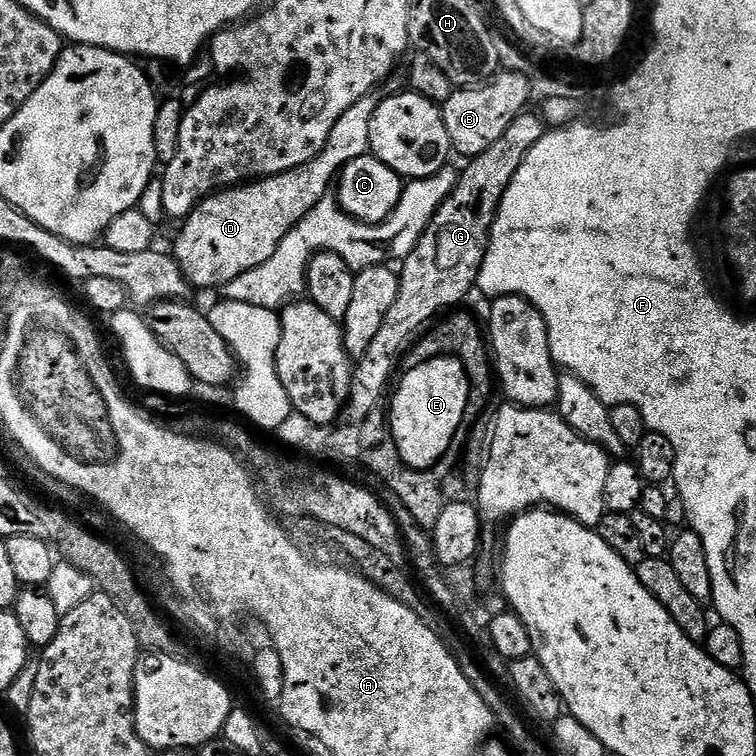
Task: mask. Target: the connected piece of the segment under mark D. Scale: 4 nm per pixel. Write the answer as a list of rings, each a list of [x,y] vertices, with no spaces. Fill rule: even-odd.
[[[364,96],[330,130],[326,146],[310,162],[277,176],[245,182],[208,197],[183,221],[174,255],[182,274],[193,289],[216,288],[228,284],[242,273],[257,268],[278,250],[282,238],[323,196],[329,195],[341,168],[354,158],[369,155],[370,122],[381,97]],[[332,184],[332,185],[331,185]],[[330,187],[330,188],[328,188]]]

